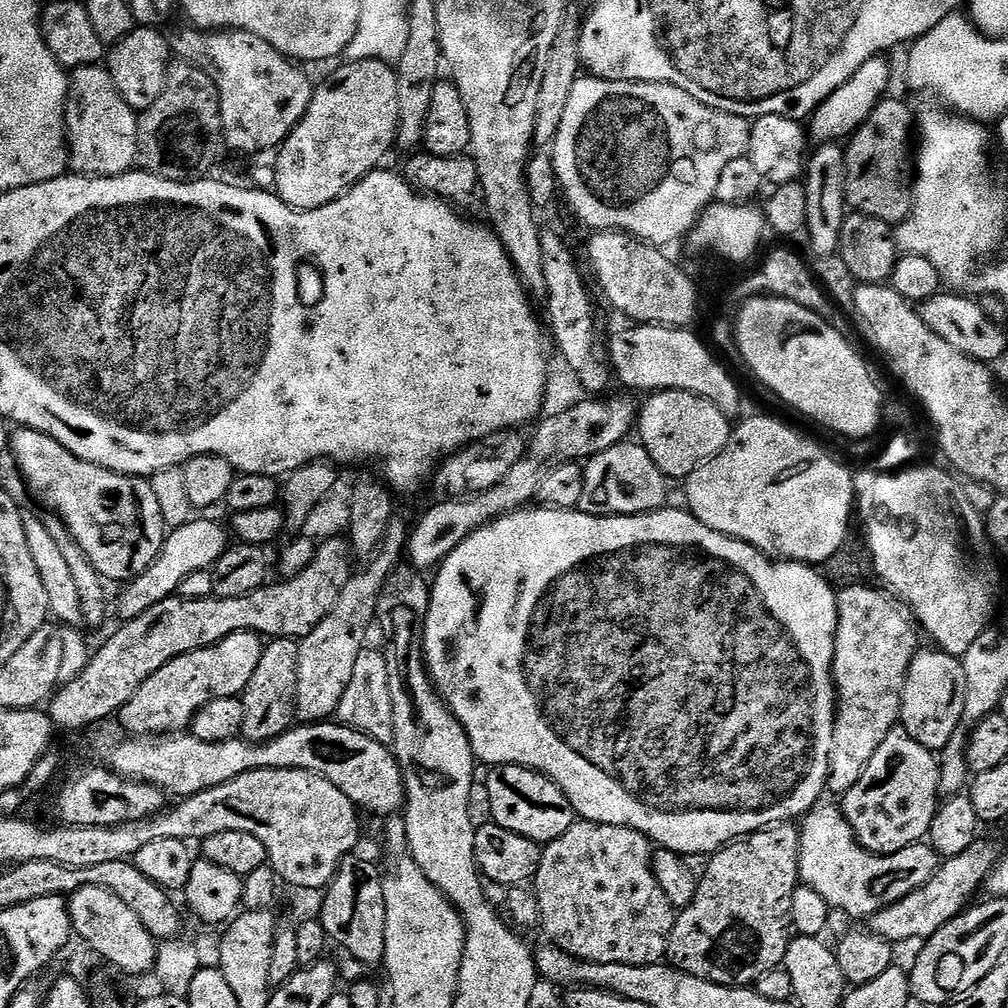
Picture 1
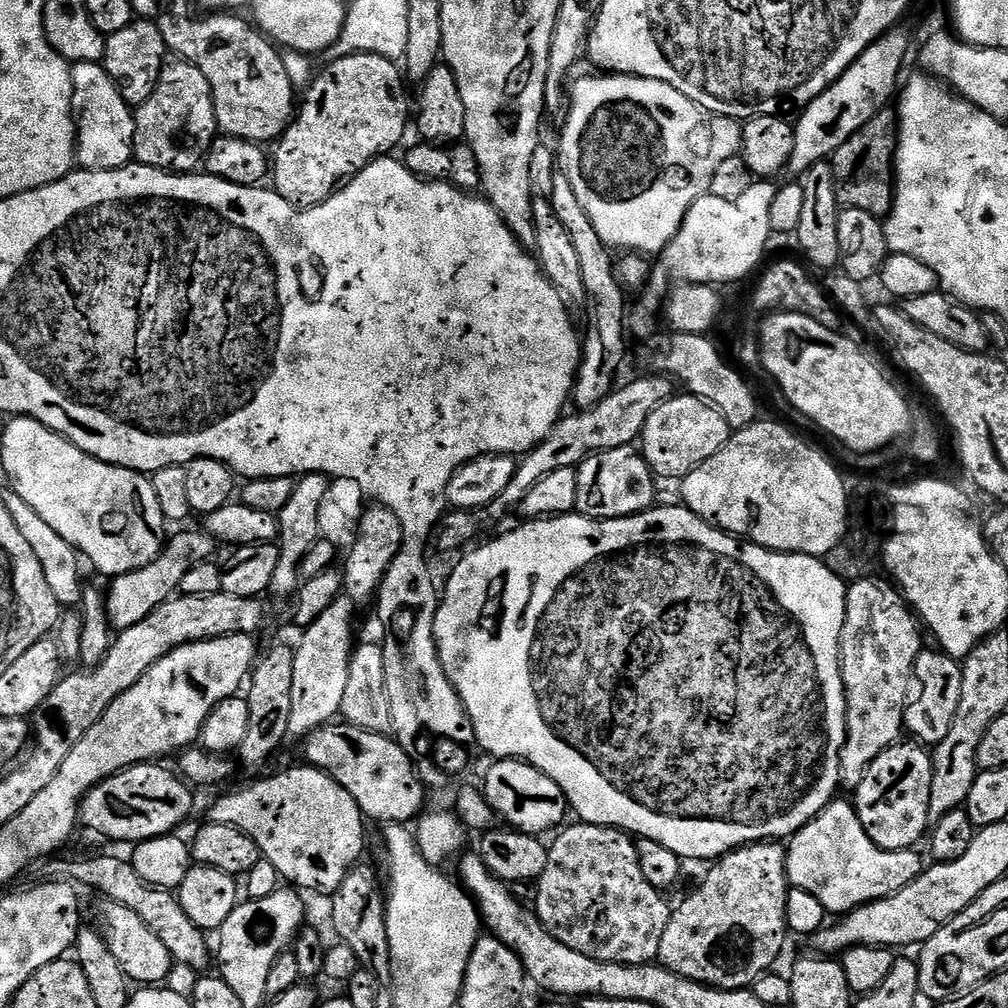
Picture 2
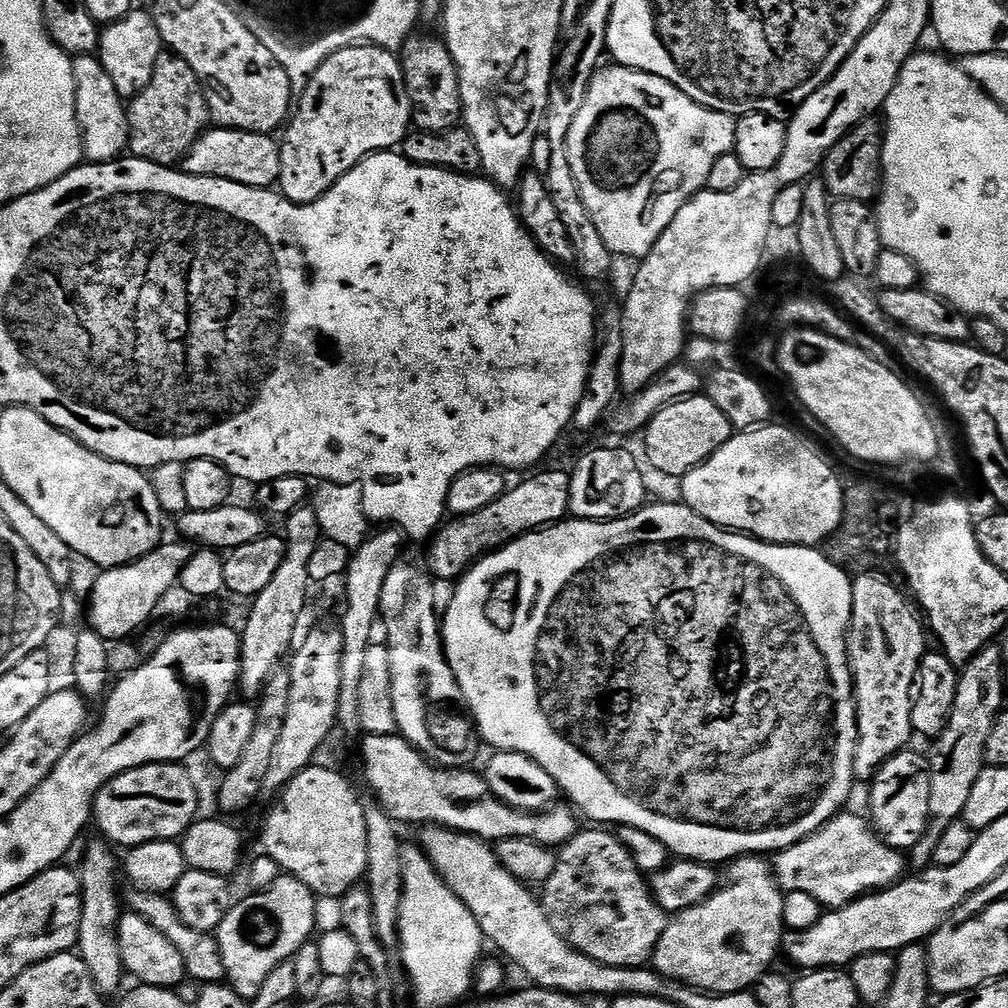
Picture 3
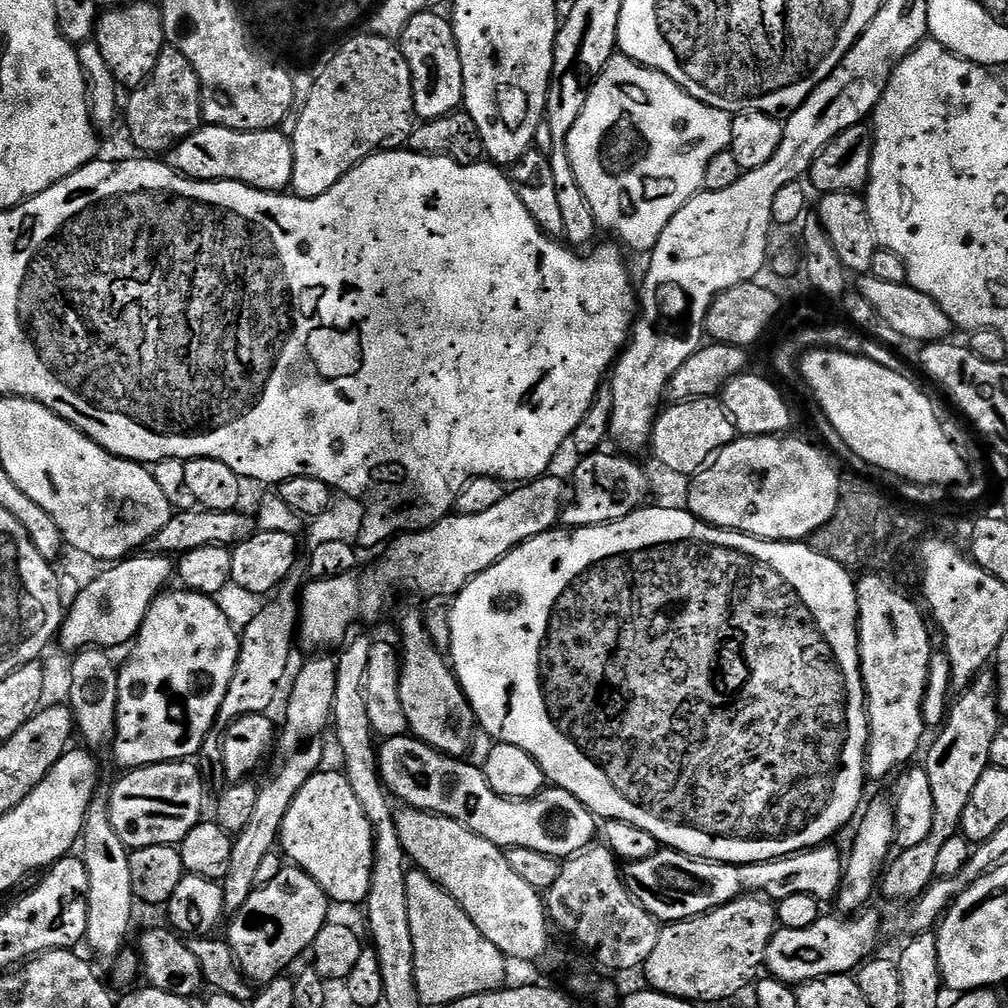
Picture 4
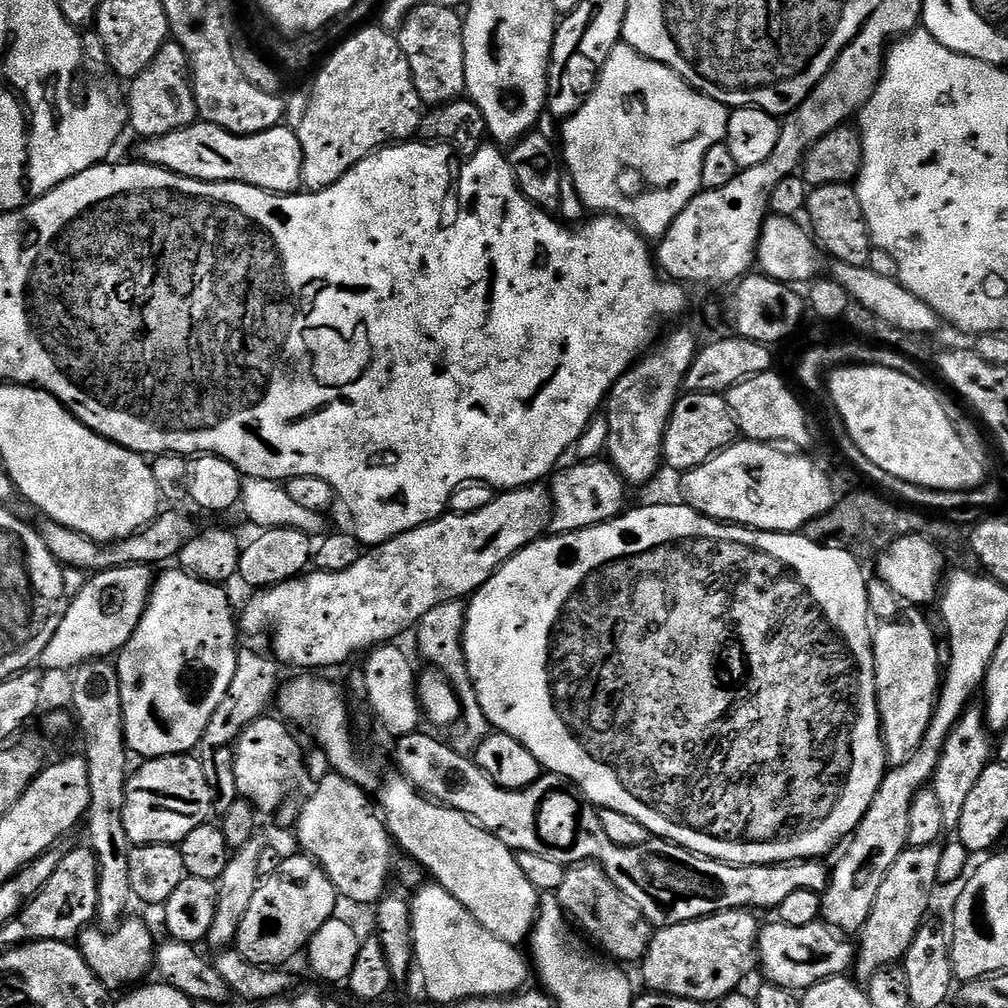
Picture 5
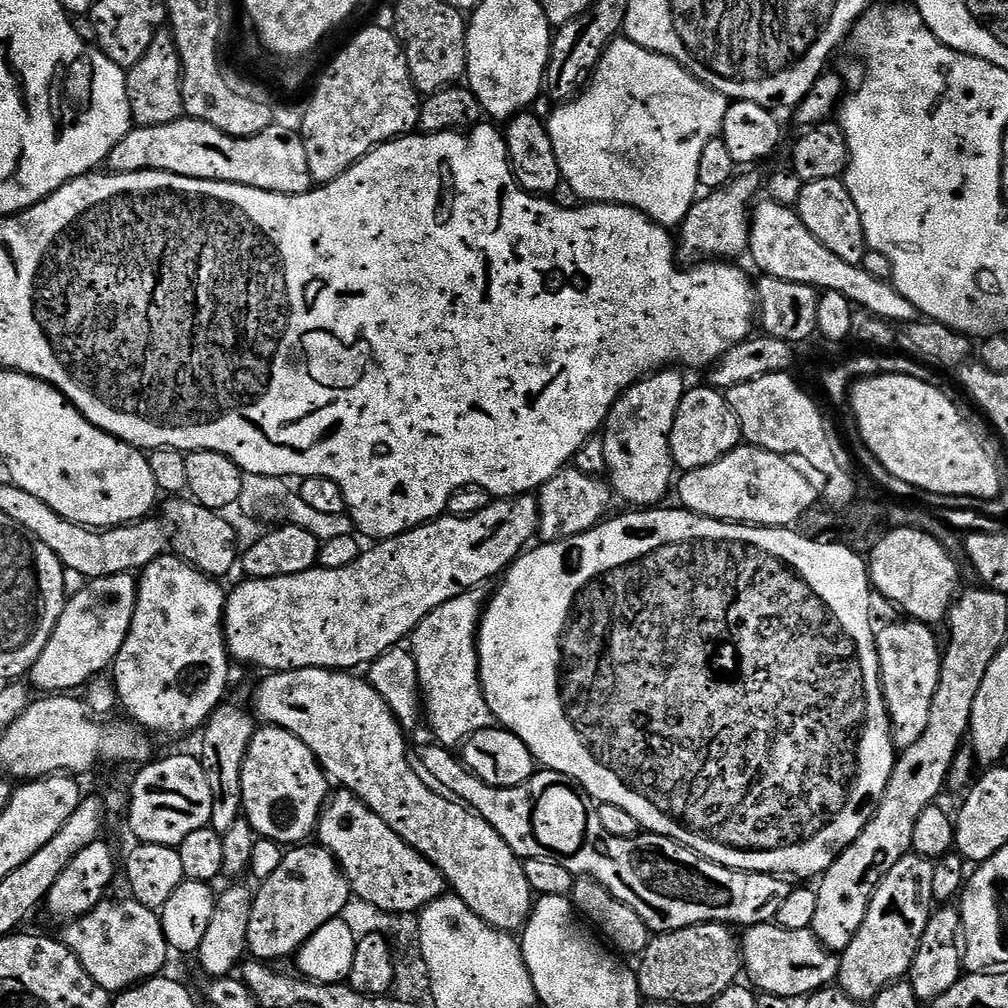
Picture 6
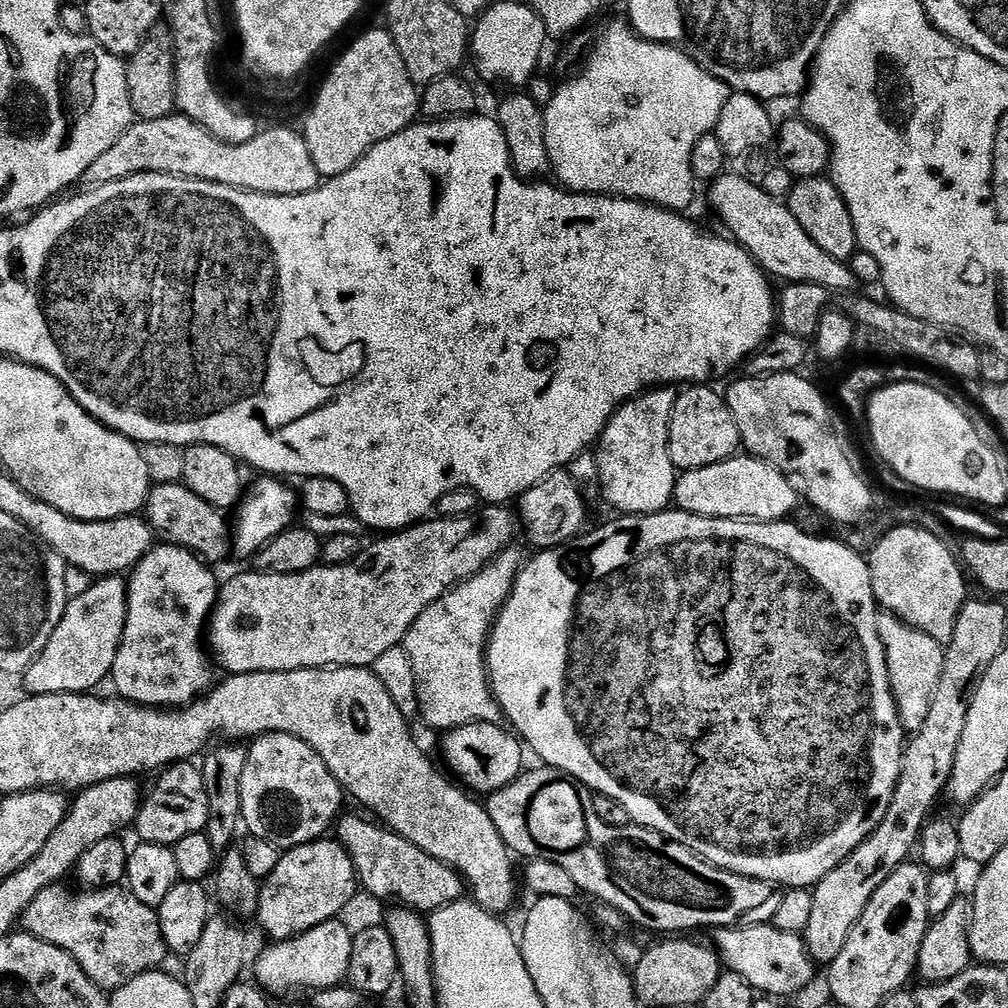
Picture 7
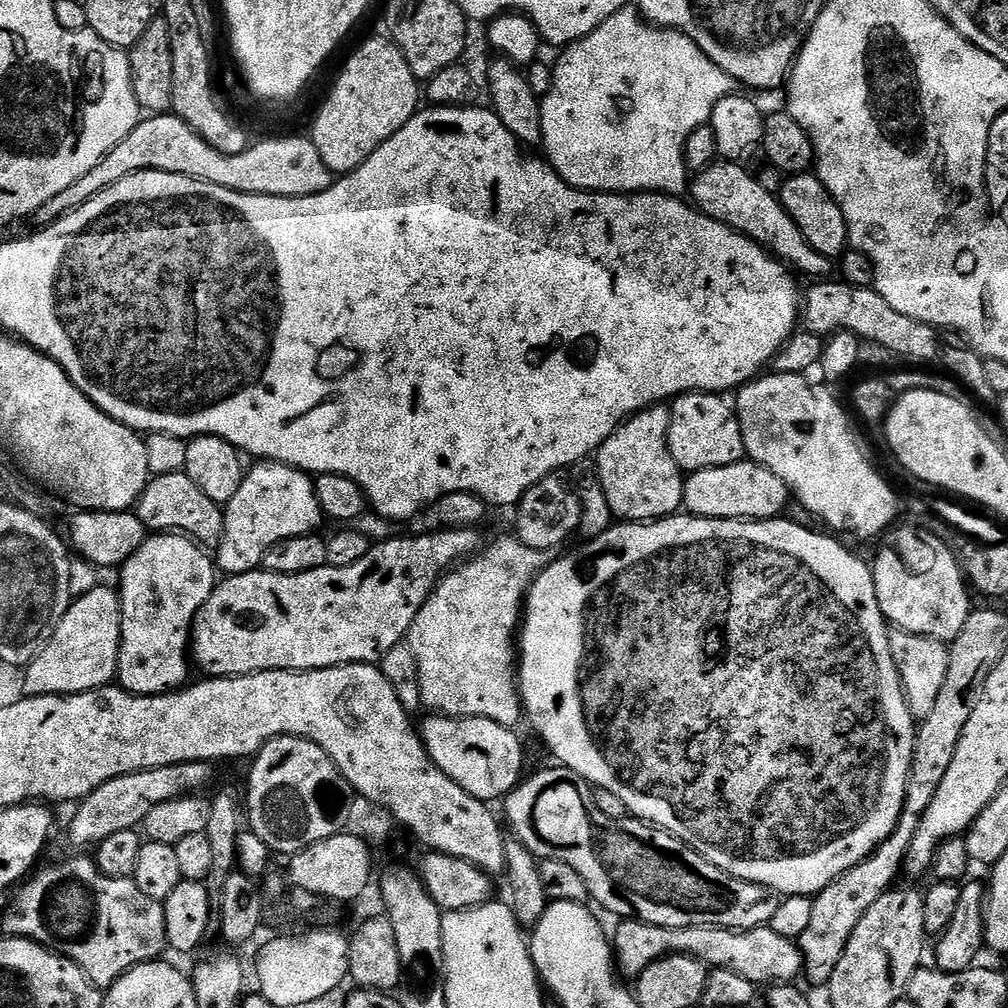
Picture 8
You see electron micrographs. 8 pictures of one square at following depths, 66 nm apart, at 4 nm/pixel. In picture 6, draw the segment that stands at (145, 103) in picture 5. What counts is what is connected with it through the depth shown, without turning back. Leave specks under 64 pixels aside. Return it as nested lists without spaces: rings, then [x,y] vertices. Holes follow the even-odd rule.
[[[171,31],[156,32],[154,42],[150,42],[150,46],[146,46],[146,54],[142,54],[142,59],[134,67],[127,69],[126,75],[130,110],[133,121],[139,127],[166,126],[185,115],[182,86],[180,85],[184,77],[184,67]]]

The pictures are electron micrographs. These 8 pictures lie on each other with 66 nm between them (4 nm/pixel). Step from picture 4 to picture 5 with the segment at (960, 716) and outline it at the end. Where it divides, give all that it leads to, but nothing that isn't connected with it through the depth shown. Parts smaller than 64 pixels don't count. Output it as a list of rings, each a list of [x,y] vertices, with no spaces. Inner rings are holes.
[[[969,706],[962,718],[954,726],[946,746],[942,746],[942,758],[938,758],[938,766],[934,770],[930,787],[938,794],[938,803],[942,808],[942,822],[945,829],[955,830],[962,818],[962,806],[966,806],[966,797],[972,793],[978,778],[982,778],[982,770],[993,759],[994,744],[988,741],[990,729],[984,713],[979,707]],[[939,843],[921,848],[905,848],[904,853],[890,866],[878,898],[870,910],[870,918],[858,933],[858,947],[854,952],[854,972],[861,981],[867,982],[879,974],[883,968],[893,967],[903,961],[910,950],[921,924],[925,923],[928,912],[928,891],[937,887],[936,871],[938,858],[942,858],[942,847]]]

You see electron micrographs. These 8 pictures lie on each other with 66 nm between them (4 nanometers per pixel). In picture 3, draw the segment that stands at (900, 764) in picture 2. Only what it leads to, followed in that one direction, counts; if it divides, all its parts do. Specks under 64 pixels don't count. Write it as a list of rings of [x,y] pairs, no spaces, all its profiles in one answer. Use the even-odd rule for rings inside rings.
[[[905,750],[896,756],[891,756],[885,764],[876,771],[871,781],[872,793],[868,796],[868,808],[872,811],[870,823],[877,836],[890,848],[910,850],[926,834],[928,815],[930,814],[930,770],[927,755]]]

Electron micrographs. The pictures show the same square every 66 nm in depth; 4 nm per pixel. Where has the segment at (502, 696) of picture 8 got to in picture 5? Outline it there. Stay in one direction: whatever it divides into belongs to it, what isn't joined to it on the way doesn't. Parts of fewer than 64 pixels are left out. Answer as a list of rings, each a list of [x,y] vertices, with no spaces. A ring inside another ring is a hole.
[[[451,600],[445,604],[439,604],[430,614],[421,618],[420,623],[414,629],[416,644],[424,655],[425,665],[431,666],[435,671],[442,673],[460,699],[462,709],[462,729],[468,736],[473,736],[473,741],[479,742],[489,735],[490,725],[482,706],[476,697],[476,686],[472,683],[466,658],[464,657],[464,613],[465,605],[459,600]]]

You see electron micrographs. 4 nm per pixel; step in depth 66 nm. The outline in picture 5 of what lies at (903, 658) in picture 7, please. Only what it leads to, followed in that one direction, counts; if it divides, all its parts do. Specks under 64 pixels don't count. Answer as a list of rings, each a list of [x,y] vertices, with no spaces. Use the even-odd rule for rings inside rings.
[[[879,578],[868,580],[868,610],[874,621],[872,654],[884,755],[887,763],[897,768],[922,746],[922,738],[926,738],[930,718],[936,709],[942,683],[942,663],[938,660],[936,645],[938,636],[932,633],[917,605],[907,604]]]

